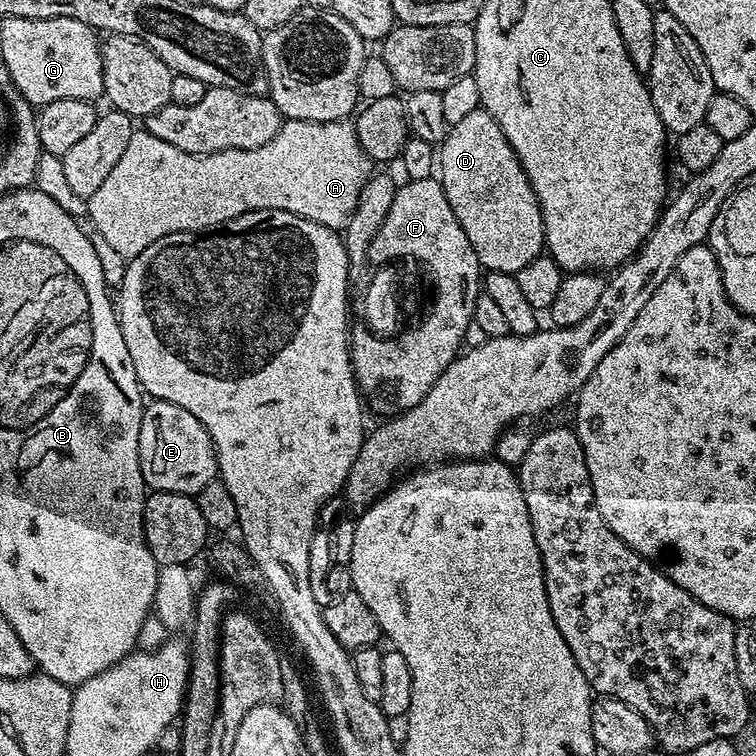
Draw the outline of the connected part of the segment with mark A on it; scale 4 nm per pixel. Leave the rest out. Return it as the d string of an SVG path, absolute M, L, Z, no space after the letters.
M284 120L281 123L278 134L274 134L274 138L270 138L270 142L266 142L266 146L258 146L257 148L231 148L230 150L222 150L214 154L206 154L199 156L198 154L186 154L186 150L178 150L174 146L170 146L170 142L162 142L162 138L154 138L154 134L143 130L133 131L130 142L126 146L126 150L122 154L122 158L118 158L118 166L114 166L114 170L110 170L106 182L102 182L102 186L98 186L98 190L94 190L94 194L87 197L87 219L92 219L91 227L95 231L100 232L103 238L118 250L119 254L131 258L137 256L142 250L146 250L146 246L150 246L154 242L158 242L158 238L166 238L166 234L178 234L179 232L207 232L213 228L230 222L234 218L238 218L247 212L254 210L262 210L269 208L270 210L286 210L290 214L298 214L302 218L310 218L310 222L318 222L327 228L337 230L343 229L344 225L352 216L352 212L358 206L358 198L364 189L364 183L368 177L373 175L374 164L369 160L368 155L362 150L362 146L358 142L358 134L356 133L355 123L348 120L335 120L334 122L310 122L309 120Z

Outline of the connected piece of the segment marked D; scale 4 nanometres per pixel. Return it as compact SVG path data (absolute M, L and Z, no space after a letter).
M476 108L472 113L466 115L462 122L449 127L444 136L444 143L438 148L438 179L446 194L446 202L450 202L450 210L454 210L454 218L458 218L458 226L462 226L462 230L466 230L466 238L470 238L470 246L474 246L474 254L478 254L481 269L488 272L511 272L515 274L518 270L522 270L522 266L526 266L526 262L534 262L534 258L538 258L545 251L542 210L538 198L530 186L530 178L526 178L526 170L522 170L522 166L518 162L518 154L510 146L510 142L506 142L506 134L502 134L498 122L494 122L494 118L490 118L490 114L485 112L483 108Z

